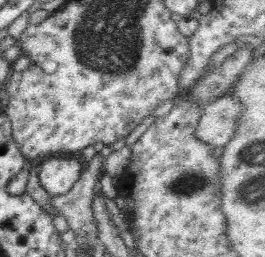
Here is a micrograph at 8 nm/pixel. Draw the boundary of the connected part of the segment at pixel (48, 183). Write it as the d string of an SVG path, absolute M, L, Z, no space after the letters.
M80 155L51 157L38 161L38 178L50 196L62 196L75 185L84 168Z

